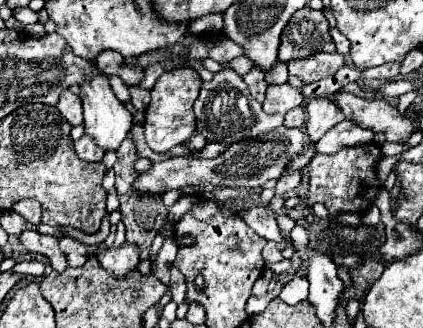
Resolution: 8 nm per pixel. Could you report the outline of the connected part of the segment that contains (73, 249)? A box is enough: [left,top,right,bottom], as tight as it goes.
[60,236,100,266]

